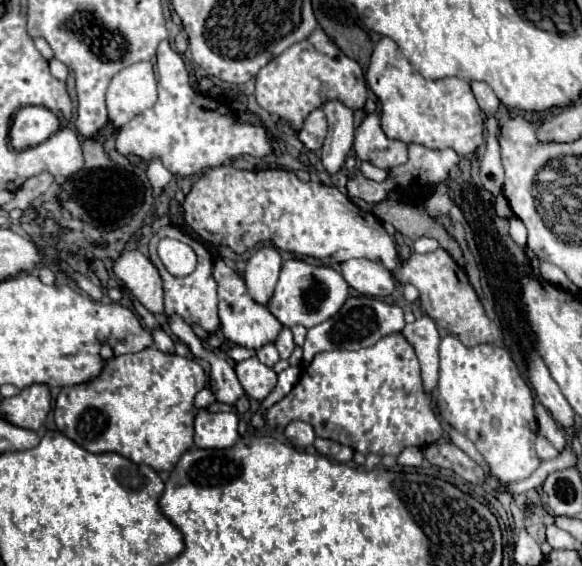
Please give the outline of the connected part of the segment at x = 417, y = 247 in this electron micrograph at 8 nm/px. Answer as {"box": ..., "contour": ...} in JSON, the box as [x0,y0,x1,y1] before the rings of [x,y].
{"box":[414,239,440,253],"contour":[[[418,239],[418,241],[414,241],[414,251],[416,253],[432,253],[438,247],[440,245],[436,243],[436,239]]]}

